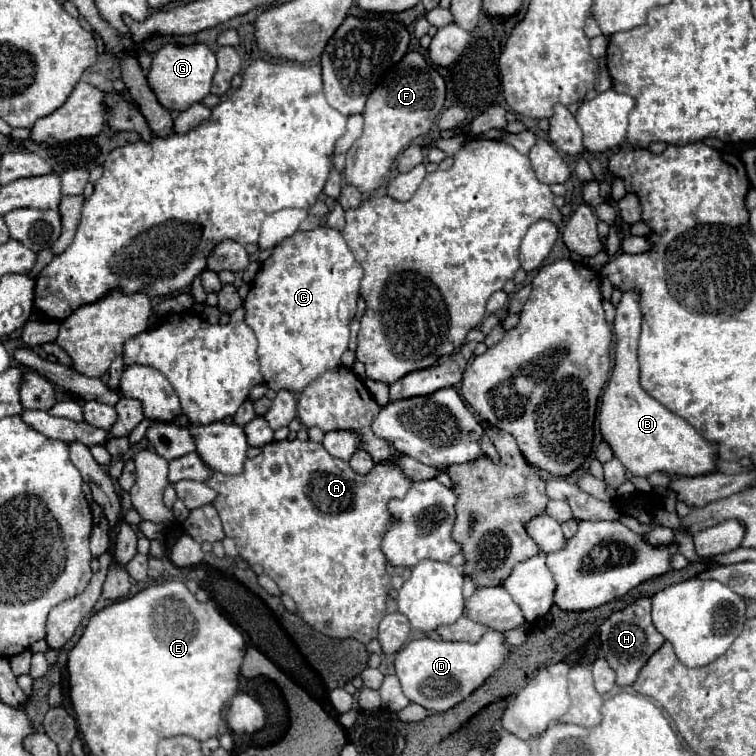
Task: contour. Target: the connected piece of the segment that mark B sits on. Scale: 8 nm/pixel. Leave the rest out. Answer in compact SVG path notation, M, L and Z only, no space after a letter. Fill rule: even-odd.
M627 291L617 305L613 323L615 333L615 367L605 387L599 411L599 427L605 441L611 445L615 457L633 475L647 477L655 471L679 477L697 477L717 471L719 443L707 441L695 427L685 419L665 409L659 401L647 395L639 385L639 363L637 363L637 341L641 335L641 311L637 295Z

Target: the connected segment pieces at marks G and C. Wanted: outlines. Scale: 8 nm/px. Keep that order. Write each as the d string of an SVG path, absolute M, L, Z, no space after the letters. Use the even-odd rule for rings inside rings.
M167 43L153 53L151 69L147 73L147 83L157 95L157 101L167 111L185 111L189 105L199 103L203 101L205 95L209 95L215 69L217 69L215 53L205 43L193 43L193 45Z
M325 225L311 231L297 231L277 245L271 257L261 263L243 307L247 311L245 323L253 329L259 341L257 355L261 363L261 375L269 389L301 393L319 375L339 365L339 359L349 345L349 319L355 315L361 277L363 269L349 251L343 235Z

